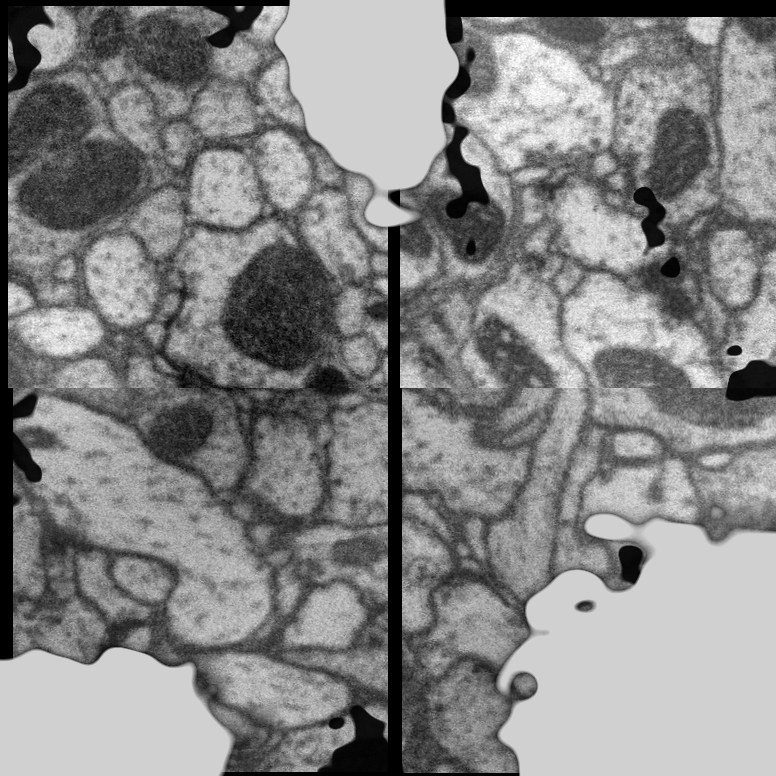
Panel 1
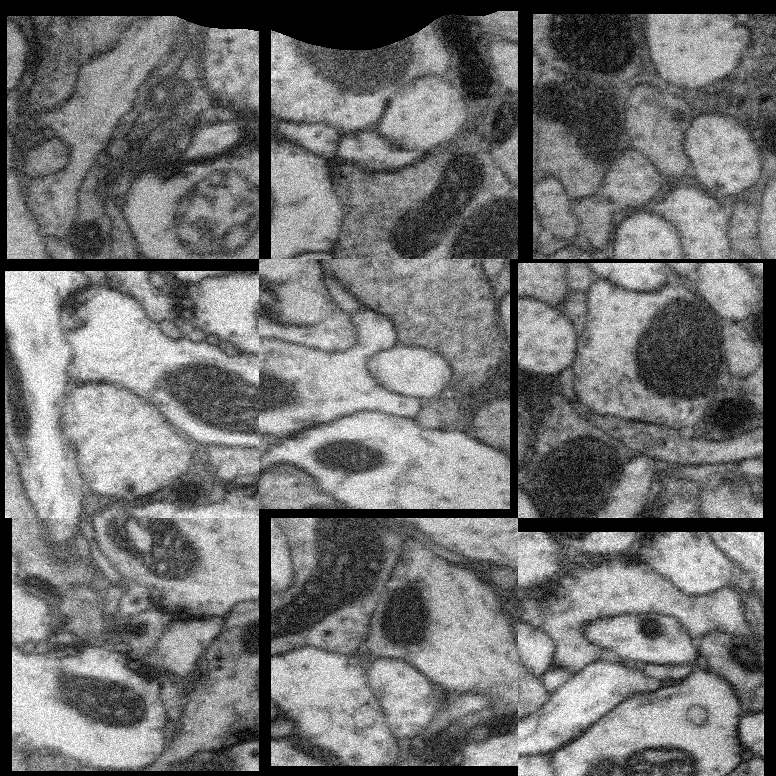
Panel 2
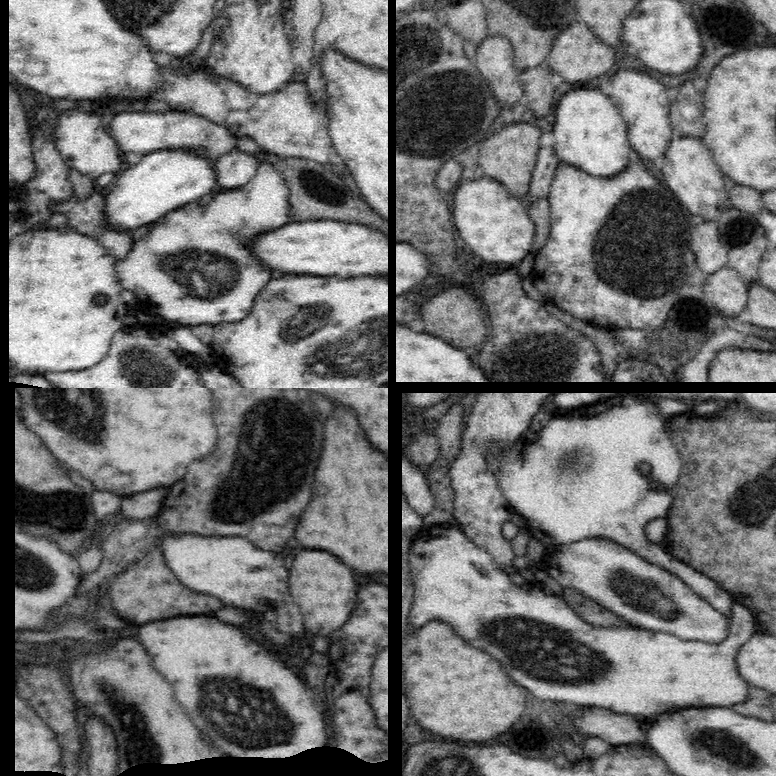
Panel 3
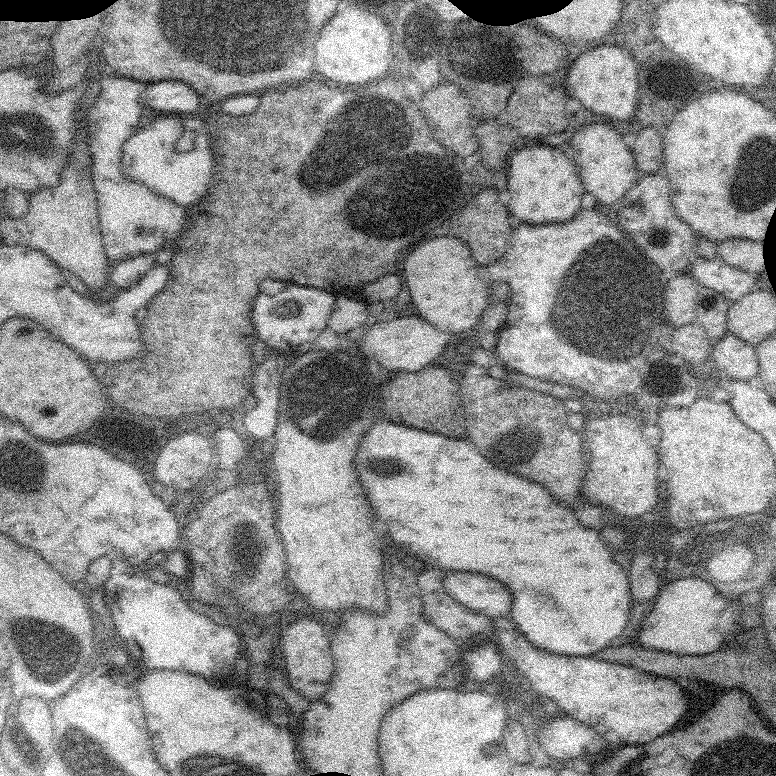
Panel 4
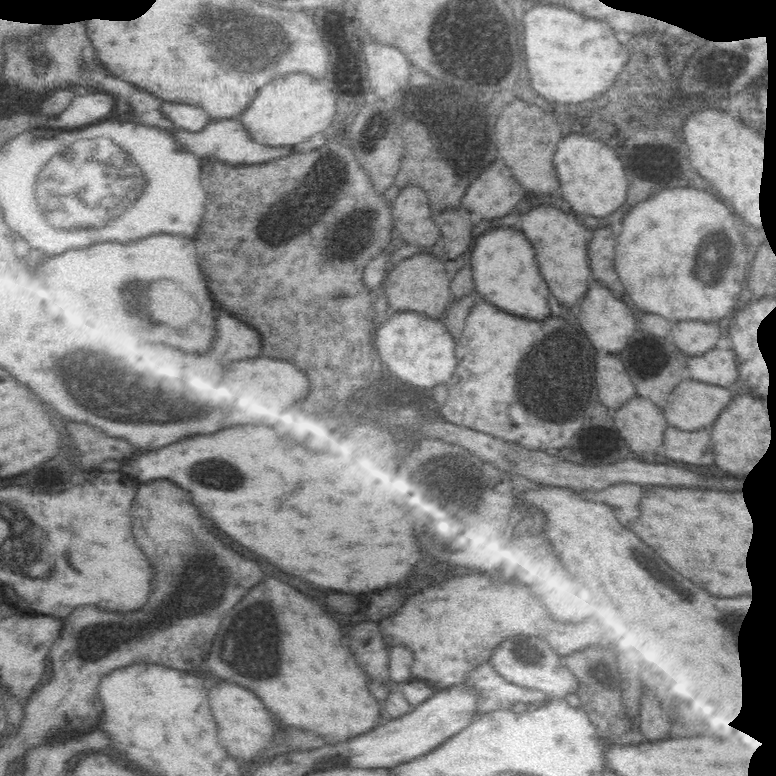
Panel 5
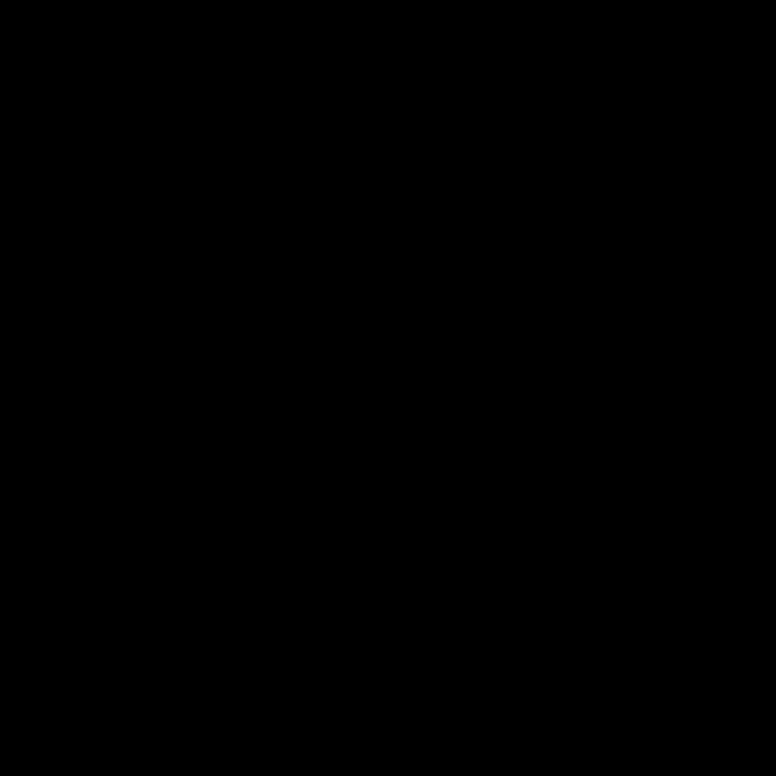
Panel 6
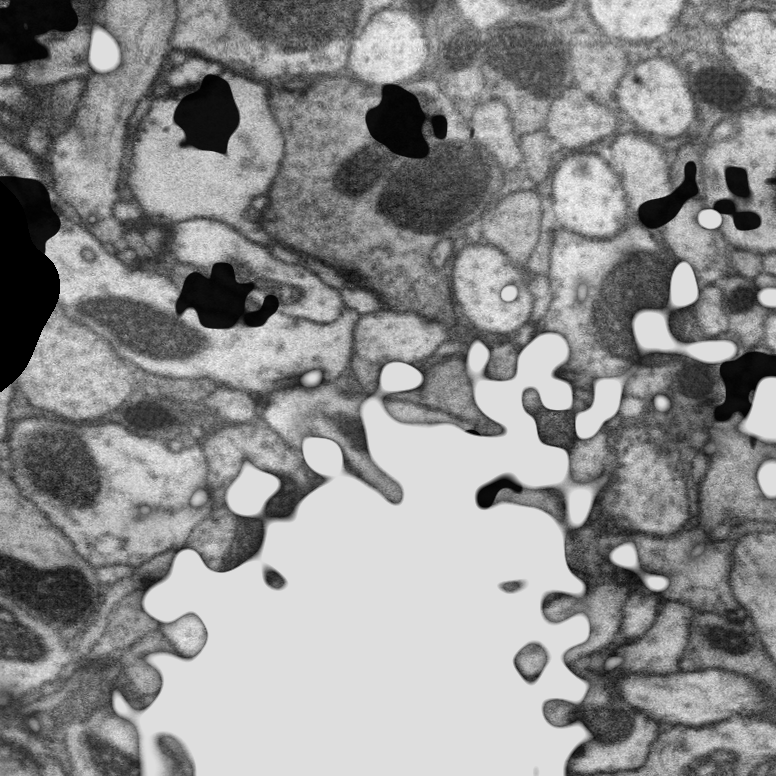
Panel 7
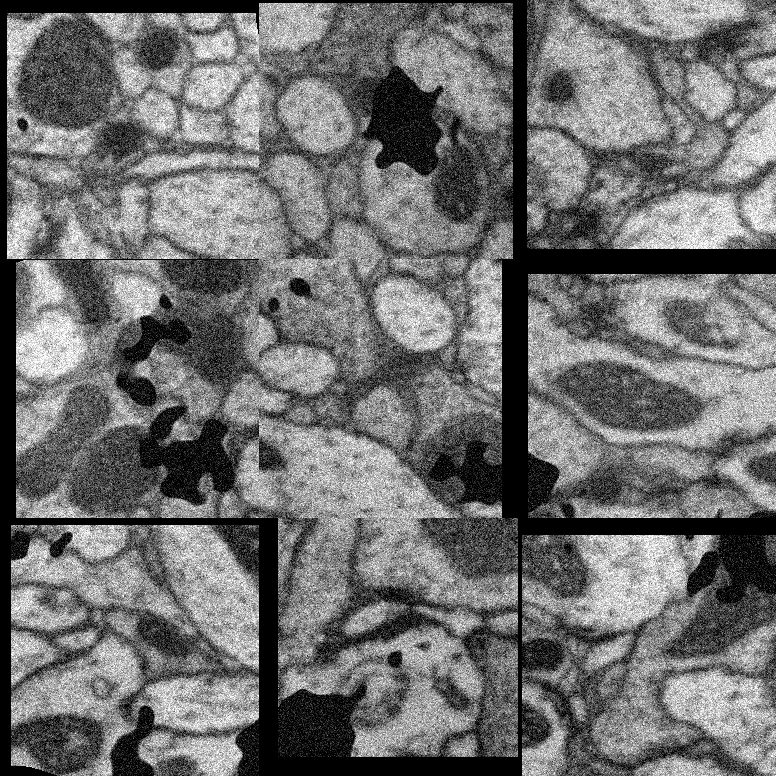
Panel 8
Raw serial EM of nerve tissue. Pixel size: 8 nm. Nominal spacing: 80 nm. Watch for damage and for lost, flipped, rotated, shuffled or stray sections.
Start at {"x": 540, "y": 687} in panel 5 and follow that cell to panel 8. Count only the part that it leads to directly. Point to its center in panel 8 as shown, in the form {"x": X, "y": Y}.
{"x": 35, "y": 607}

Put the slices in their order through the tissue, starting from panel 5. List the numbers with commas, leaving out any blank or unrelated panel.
5, 2, 8, 3, 7, 1, 4

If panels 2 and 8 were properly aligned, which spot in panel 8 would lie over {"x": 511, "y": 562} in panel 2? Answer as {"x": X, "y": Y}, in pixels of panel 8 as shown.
{"x": 662, "y": 32}

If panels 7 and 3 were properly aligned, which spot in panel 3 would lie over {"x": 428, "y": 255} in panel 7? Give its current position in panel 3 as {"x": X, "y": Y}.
{"x": 426, "y": 182}

